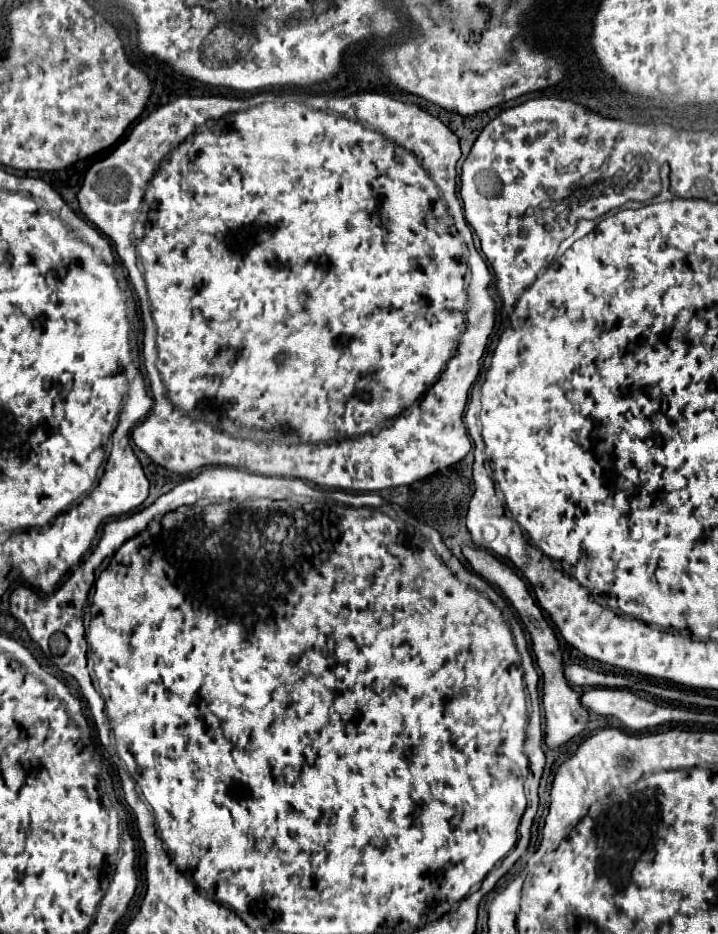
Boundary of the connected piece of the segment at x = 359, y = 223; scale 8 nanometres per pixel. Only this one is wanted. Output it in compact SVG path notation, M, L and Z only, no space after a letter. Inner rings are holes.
M364 92L364 93L362 93L362 95L350 95L350 97L338 97L338 95L326 95L326 97L324 97L324 95L298 95L298 97L296 97L296 99L298 99L298 101L300 101L300 103L296 103L296 101L274 101L274 103L262 103L262 105L258 105L258 107L252 107L252 109L248 109L248 111L244 111L244 99L226 99L226 97L212 97L212 96L188 96L188 95L183 95L183 96L179 96L179 97L177 97L177 98L175 98L175 99L174 99L174 100L172 100L172 103L166 103L166 105L162 105L162 107L158 107L158 109L156 109L156 111L152 111L152 113L150 113L150 115L148 115L148 117L144 117L144 119L140 119L140 121L138 121L138 123L136 123L136 125L134 125L134 127L132 127L132 129L130 129L130 131L128 131L128 135L126 135L126 137L124 137L124 139L122 139L122 141L120 141L120 143L118 143L118 145L116 145L116 149L114 149L114 151L112 151L112 153L110 153L110 155L106 155L106 157L104 157L104 159L100 159L100 161L96 161L96 163L92 163L92 165L90 165L90 169L88 169L88 173L86 173L86 174L85 174L85 176L84 176L84 180L83 180L83 183L82 183L82 187L80 187L80 191L78 191L78 203L80 203L80 211L82 211L82 213L84 213L84 217L86 217L86 219L88 219L88 221L92 221L92 223L94 223L94 225L96 225L96 227L98 227L98 231L100 231L100 233L102 233L102 235L106 235L106 237L108 237L108 239L110 239L110 241L112 241L112 243L114 243L114 249L116 249L116 253L118 253L118 257L120 257L120 259L122 259L122 263L124 263L124 267L126 267L126 269L128 269L128 277L130 277L130 283L132 283L132 287L134 287L134 291L136 291L136 295L138 295L138 299L140 299L140 311L142 311L142 321L144 321L144 365L146 365L146 371L148 371L148 379L150 379L150 391L152 391L152 397L154 397L154 405L152 405L152 411L150 411L150 413L148 413L148 417L146 417L146 419L144 419L144 421L142 421L142 423L140 423L140 425L138 425L138 427L136 427L136 429L134 429L134 433L132 433L132 439L134 439L134 443L136 443L136 445L138 445L138 447L140 447L140 449L142 449L142 451L144 451L144 453L146 453L146 455L148 455L148 457L150 457L150 459L152 459L152 461L154 461L154 463L158 463L158 465L162 465L162 467L166 467L166 469L168 469L168 471L174 471L174 473L184 473L184 475L188 475L188 473L192 473L192 471L196 471L196 469L206 469L206 467L234 467L234 469L244 469L244 471L250 471L250 473L258 473L258 475L278 475L278 477L296 477L296 479L302 479L302 481L306 481L306 483L314 483L314 485L316 485L316 487L320 487L320 489L342 489L342 491L356 491L356 493L368 493L368 491L382 491L382 489L390 489L390 487L400 487L400 485L412 485L412 483L414 483L414 481L420 481L420 479L424 479L424 477L428 477L428 475L432 475L432 473L436 473L436 471L442 471L442 469L446 469L446 467L450 467L450 465L454 465L454 463L458 463L458 461L460 461L460 459L464 459L464 457L466 457L466 453L468 453L468 451L470 451L470 447L472 447L472 443L470 443L470 439L468 439L468 433L466 433L466 427L464 427L464 421L462 421L462 417L464 417L464 407L466 407L466 405L467 405L467 401L468 401L468 396L469 396L469 394L468 394L468 393L469 393L469 392L470 392L470 389L471 389L471 387L472 387L472 383L474 383L474 379L476 379L476 377L478 377L478 374L479 374L479 371L480 371L480 369L481 369L481 364L480 364L480 359L482 359L482 355L484 355L484 349L486 349L486 343L488 343L488 335L490 335L490 333L492 333L492 327L494 327L494 309L496 309L496 305L494 305L494 293L492 293L492 289L488 289L488 285L490 285L490 283L492 283L492 275L490 275L490 271L488 271L488 267L486 267L486 263L484 263L484 259L482 259L482 257L480 257L480 253L478 253L478 251L476 251L476 247L474 247L474 243L472 243L472 229L470 229L470 227L468 227L468 221L466 221L466 219L464 219L464 213L462 213L462 205L460 205L460 201L458 201L458 195L456 195L456 181L454 181L454 179L456 179L456 163L458 163L458 159L460 159L460 145L458 145L458 137L456 137L456 135L454 135L454 133L452 133L452 131L450 131L450 129L448 129L448 127L446 127L446 125L444 125L444 123L442 123L442 121L440 121L440 119L436 119L436 117L432 117L432 115L430 115L430 113L426 113L426 111L422 111L422 109L420 109L420 107L416 107L416 105L410 105L410 103L402 103L402 101L396 101L396 99L390 99L390 97L386 97L386 95L376 95L376 92ZM208 119L218 119L218 121L216 121L216 123L214 123L214 127L210 127L210 129L206 129L206 131L202 131L202 133L196 133L196 131L198 131L198 127L202 127L202 125L204 125L204 123L206 123L206 121L208 121ZM466 257L468 257L468 267L470 267L470 283L468 283L468 295L466 295L466 285L464 285L464 275L466 275ZM156 327L158 327L158 369L156 369Z

